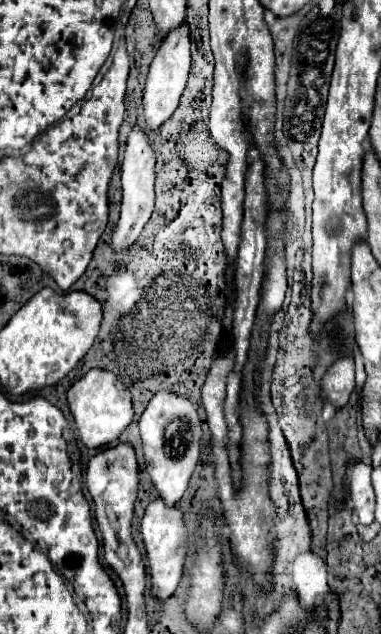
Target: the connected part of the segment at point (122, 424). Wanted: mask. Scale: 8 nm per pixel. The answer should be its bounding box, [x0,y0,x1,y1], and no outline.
[68,370,132,448]

